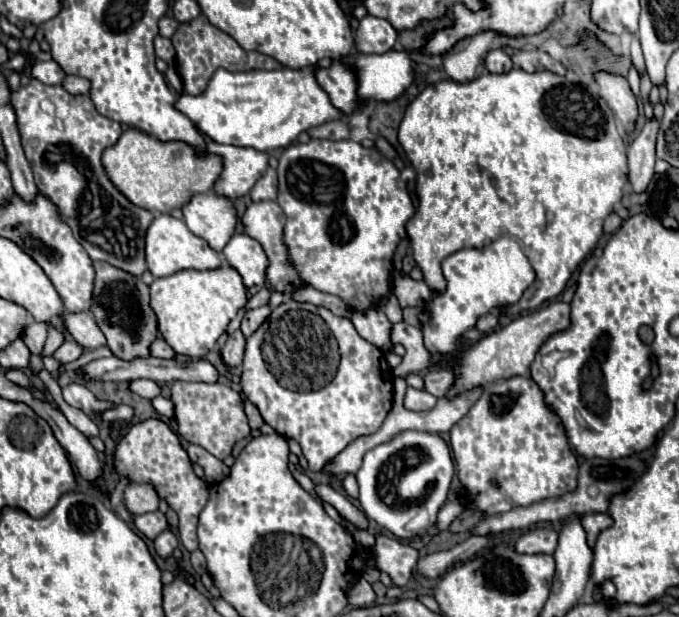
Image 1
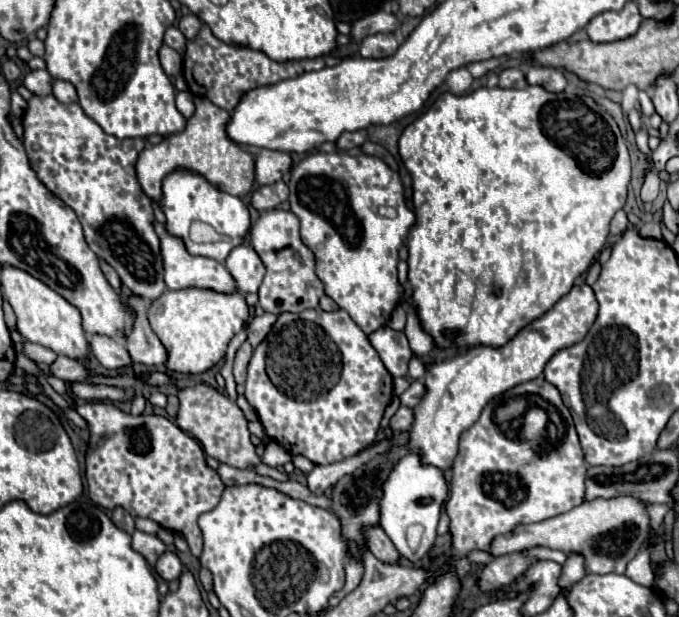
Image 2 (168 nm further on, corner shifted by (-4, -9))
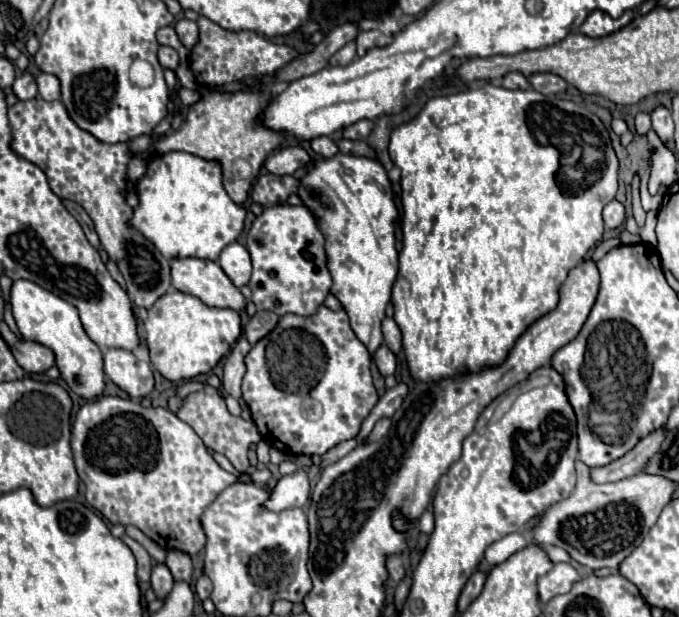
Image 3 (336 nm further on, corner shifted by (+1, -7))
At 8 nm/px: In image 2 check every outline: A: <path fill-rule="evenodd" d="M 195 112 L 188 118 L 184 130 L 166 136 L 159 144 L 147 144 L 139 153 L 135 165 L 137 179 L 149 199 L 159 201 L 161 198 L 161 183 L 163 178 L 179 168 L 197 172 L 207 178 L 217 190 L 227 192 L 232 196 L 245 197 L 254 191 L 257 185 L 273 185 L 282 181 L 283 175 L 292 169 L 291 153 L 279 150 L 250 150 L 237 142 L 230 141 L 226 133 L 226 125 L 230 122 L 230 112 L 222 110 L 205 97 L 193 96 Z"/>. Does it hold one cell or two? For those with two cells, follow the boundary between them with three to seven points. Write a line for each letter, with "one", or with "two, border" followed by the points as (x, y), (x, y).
A: two, border (254, 152), (254, 176), (257, 184)

